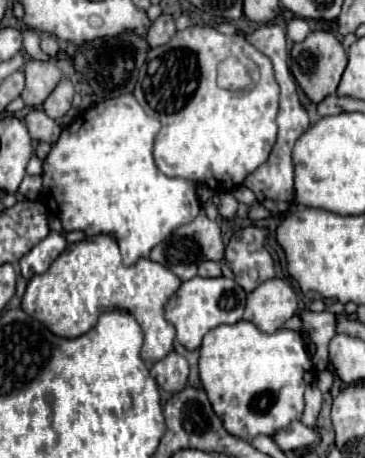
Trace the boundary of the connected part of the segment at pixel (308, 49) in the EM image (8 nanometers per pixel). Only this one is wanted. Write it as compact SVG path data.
M323 29L313 31L307 35L305 41L295 43L291 49L291 73L297 79L303 93L313 103L321 103L325 97L337 91L345 67L347 67L347 53L343 45L335 39L335 35L331 35L331 31L323 31Z

